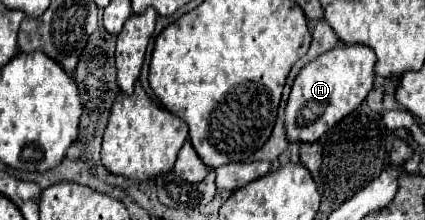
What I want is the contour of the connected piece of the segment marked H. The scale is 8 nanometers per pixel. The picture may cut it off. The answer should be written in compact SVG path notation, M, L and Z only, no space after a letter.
M337 44L333 50L305 64L293 82L285 108L285 128L289 142L315 142L335 122L353 112L367 98L375 84L375 58L377 56L373 56L373 50L365 48L365 44L349 44L349 48L345 48L345 44Z

